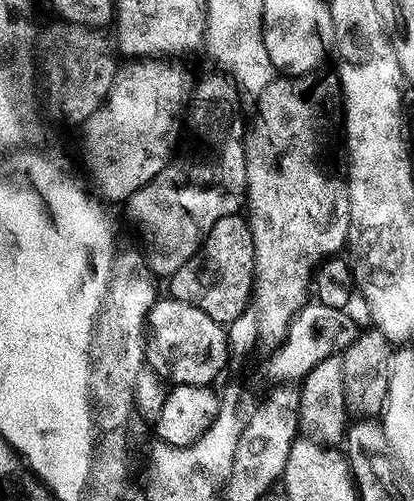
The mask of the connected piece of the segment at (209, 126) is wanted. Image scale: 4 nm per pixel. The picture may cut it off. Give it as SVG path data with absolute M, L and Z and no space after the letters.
M220 77L196 83L179 153L146 186L134 190L127 199L130 216L141 224L142 232L161 254L192 254L215 220L238 213L246 205L247 122L241 119L242 95L236 82Z

